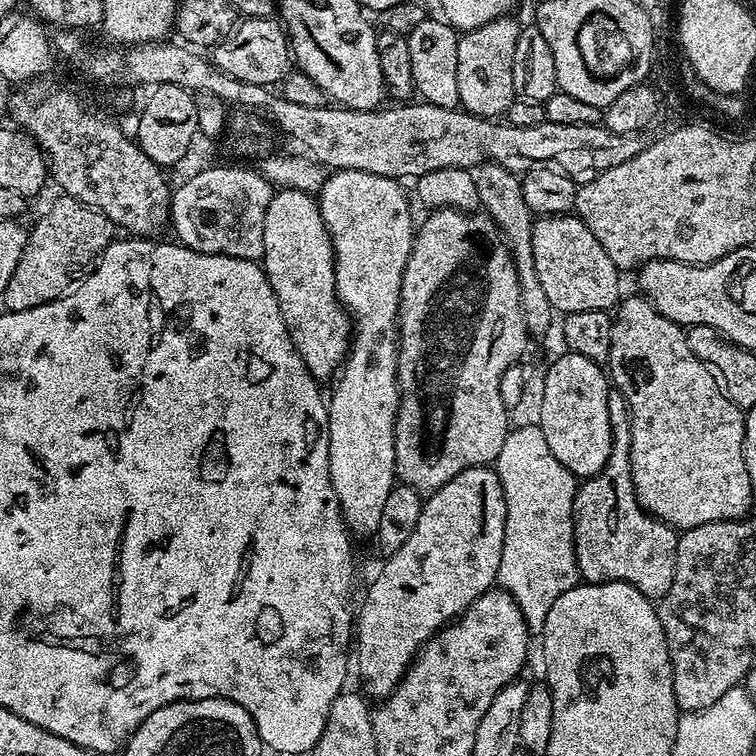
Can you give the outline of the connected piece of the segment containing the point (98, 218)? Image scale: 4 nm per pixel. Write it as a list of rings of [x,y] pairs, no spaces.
[[[57,196],[45,210],[44,217],[31,225],[26,250],[22,250],[22,258],[18,258],[18,266],[14,266],[14,274],[10,274],[10,282],[2,293],[3,307],[7,311],[30,310],[68,295],[92,273],[100,253],[114,239],[114,225],[106,213],[73,196]]]

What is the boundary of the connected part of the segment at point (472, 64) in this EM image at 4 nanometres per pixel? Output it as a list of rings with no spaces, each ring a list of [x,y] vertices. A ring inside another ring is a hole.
[[[511,15],[499,16],[494,22],[486,22],[486,26],[478,26],[474,30],[463,33],[458,42],[458,98],[460,108],[473,116],[485,118],[503,117],[510,102],[516,99],[514,90],[514,46],[518,46],[518,34],[521,21],[512,20]]]

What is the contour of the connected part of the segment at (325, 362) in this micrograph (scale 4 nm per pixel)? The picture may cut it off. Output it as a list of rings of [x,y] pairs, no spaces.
[[[282,188],[273,191],[270,198],[270,204],[266,206],[264,211],[264,255],[262,257],[262,267],[266,278],[270,282],[270,286],[274,290],[274,294],[280,303],[282,310],[282,322],[286,322],[286,330],[290,334],[290,338],[294,342],[294,346],[298,350],[298,354],[302,358],[304,365],[310,370],[310,374],[318,382],[331,381],[337,375],[338,369],[344,362],[345,356],[348,355],[350,347],[350,316],[343,304],[340,302],[340,297],[336,295],[336,256],[332,252],[332,236],[328,232],[328,227],[324,225],[324,219],[320,213],[320,206],[317,197],[311,192],[303,192],[302,190],[294,190],[293,188]]]

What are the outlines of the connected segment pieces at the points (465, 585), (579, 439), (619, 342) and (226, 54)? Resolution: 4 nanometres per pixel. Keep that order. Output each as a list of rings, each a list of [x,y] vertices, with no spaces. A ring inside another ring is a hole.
[[[495,467],[462,470],[450,478],[446,486],[424,500],[422,514],[418,514],[418,526],[414,526],[414,531],[410,533],[410,538],[406,538],[402,550],[383,561],[385,564],[373,578],[372,585],[368,588],[368,597],[360,612],[358,608],[354,620],[354,664],[355,667],[356,664],[360,667],[360,672],[364,675],[363,691],[369,697],[389,696],[408,671],[408,665],[420,653],[421,646],[497,583],[496,575],[502,562],[505,534],[506,498]]]
[[[565,351],[548,368],[544,376],[544,389],[540,392],[540,417],[538,423],[542,434],[546,434],[546,443],[550,445],[550,454],[566,466],[578,478],[597,476],[606,466],[612,449],[612,431],[610,430],[610,410],[608,393],[610,380],[605,369],[582,354]]]
[[[625,295],[614,309],[612,316],[612,333],[610,334],[610,354],[606,365],[607,375],[614,385],[615,391],[621,392],[624,401],[628,403],[628,412],[632,415],[632,429],[630,430],[630,470],[632,481],[636,491],[636,501],[645,508],[651,516],[670,525],[670,527],[683,530],[702,526],[711,520],[738,520],[753,511],[752,492],[754,486],[750,482],[750,474],[746,470],[746,458],[744,457],[744,418],[745,413],[729,397],[724,395],[724,389],[717,377],[706,367],[703,362],[690,350],[688,333],[681,325],[675,324],[670,318],[658,314],[654,305],[645,300],[643,295]]]
[[[249,16],[241,19],[232,29],[232,33],[225,36],[219,44],[212,45],[210,59],[220,71],[242,82],[276,86],[290,71],[288,33],[275,19],[267,16]]]

